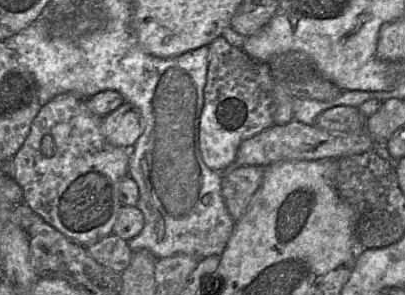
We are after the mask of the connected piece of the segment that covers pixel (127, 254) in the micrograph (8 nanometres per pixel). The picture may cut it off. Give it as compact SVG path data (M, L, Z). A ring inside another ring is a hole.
M114 233L88 245L86 250L98 263L117 272L128 267L133 254L127 240Z

